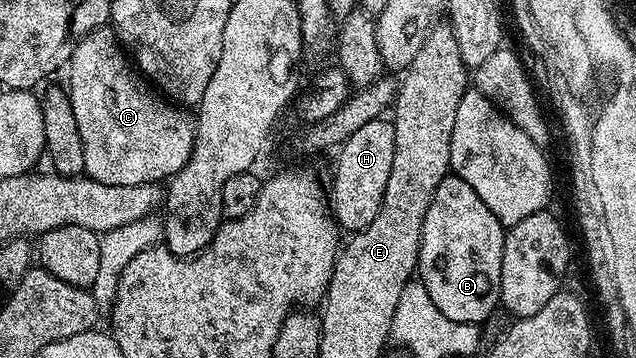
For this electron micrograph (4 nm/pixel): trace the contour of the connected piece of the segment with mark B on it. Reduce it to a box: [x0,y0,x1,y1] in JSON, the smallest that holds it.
[416,174,506,326]

